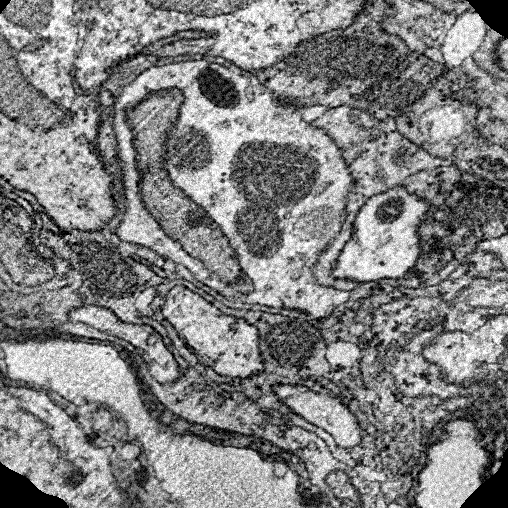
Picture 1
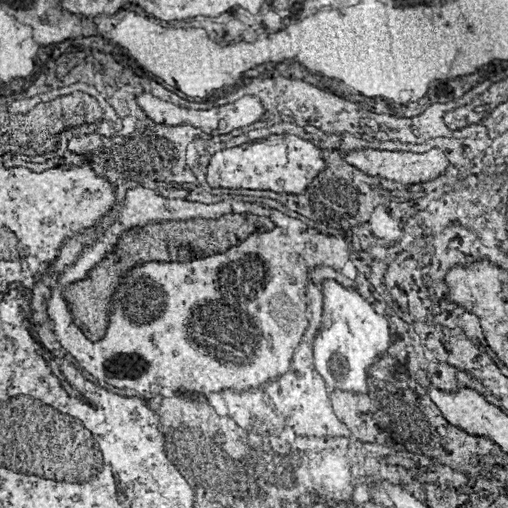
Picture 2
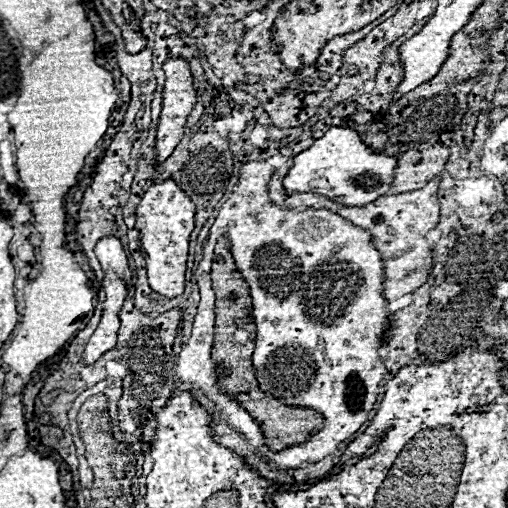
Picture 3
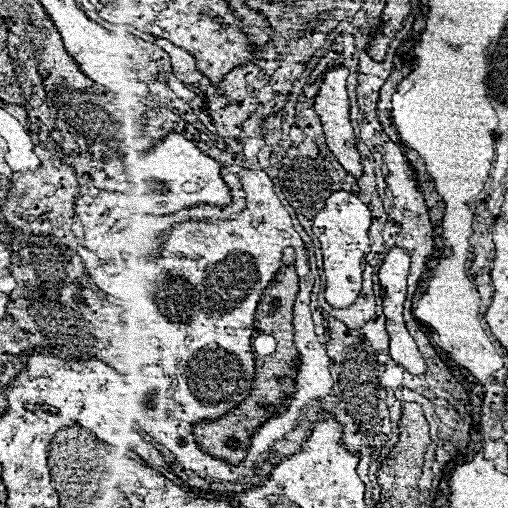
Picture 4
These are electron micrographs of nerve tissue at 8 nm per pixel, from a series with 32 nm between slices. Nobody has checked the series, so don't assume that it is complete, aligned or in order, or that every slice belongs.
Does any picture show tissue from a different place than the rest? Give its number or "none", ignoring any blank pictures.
none

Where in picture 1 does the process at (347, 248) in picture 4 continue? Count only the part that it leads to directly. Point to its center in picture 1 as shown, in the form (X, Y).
(228, 345)

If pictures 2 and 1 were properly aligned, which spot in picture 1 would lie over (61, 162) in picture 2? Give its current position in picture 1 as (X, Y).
(42, 215)

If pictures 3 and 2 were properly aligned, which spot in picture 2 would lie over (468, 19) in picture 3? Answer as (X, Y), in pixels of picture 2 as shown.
(506, 448)

